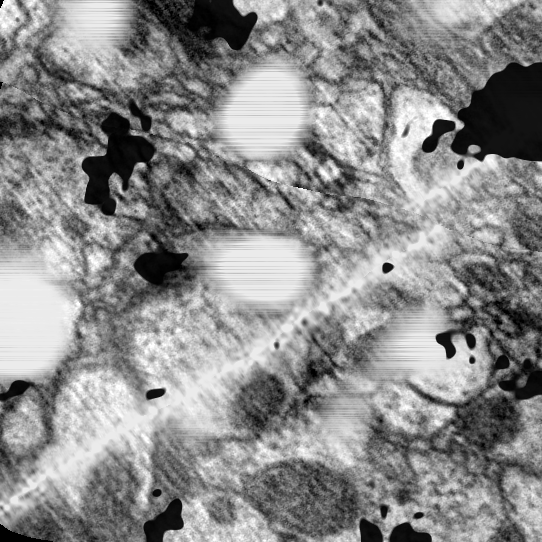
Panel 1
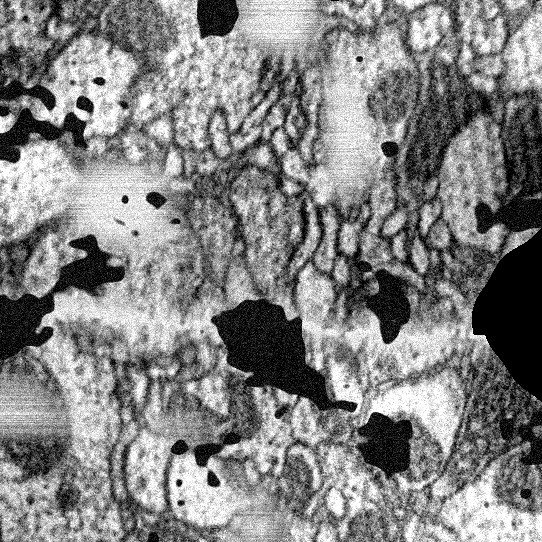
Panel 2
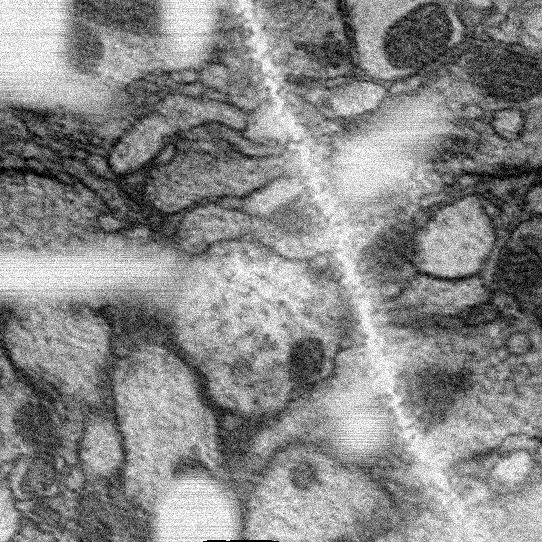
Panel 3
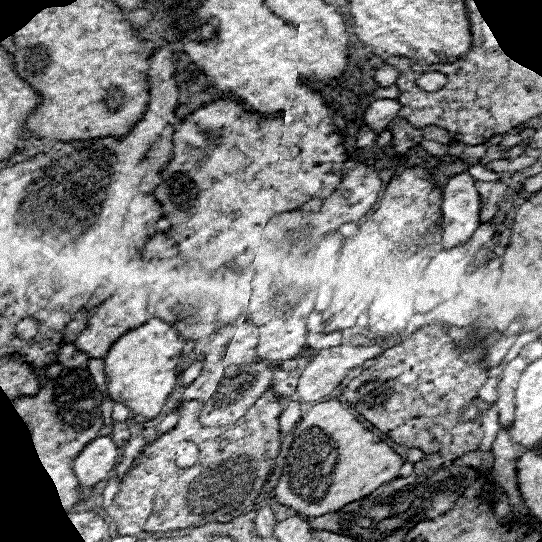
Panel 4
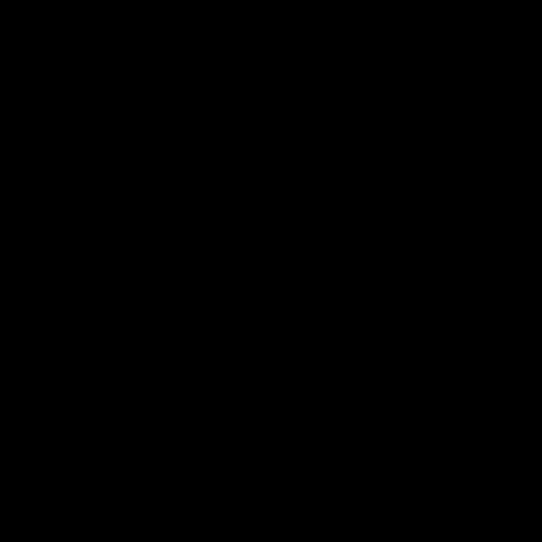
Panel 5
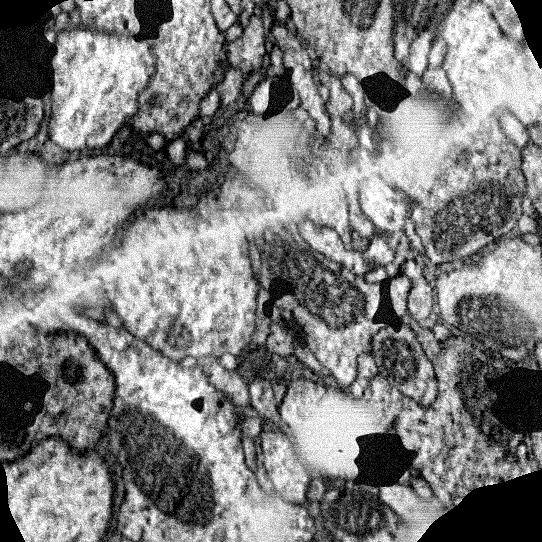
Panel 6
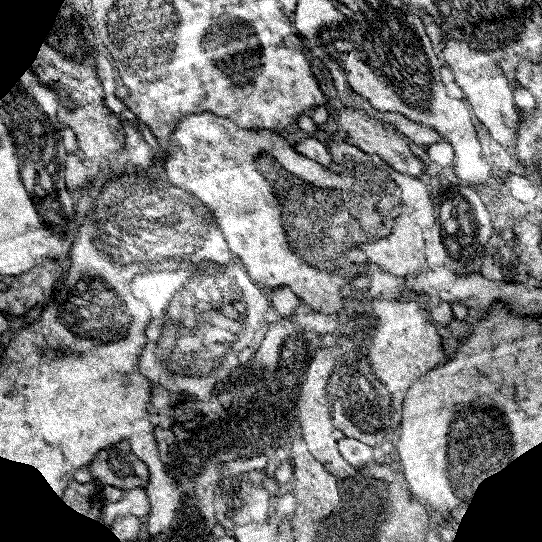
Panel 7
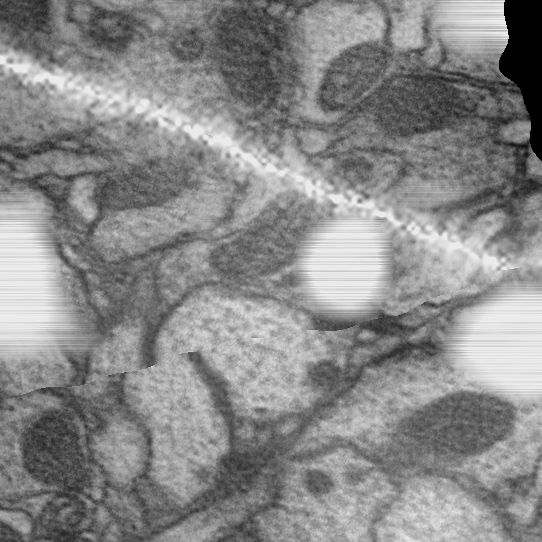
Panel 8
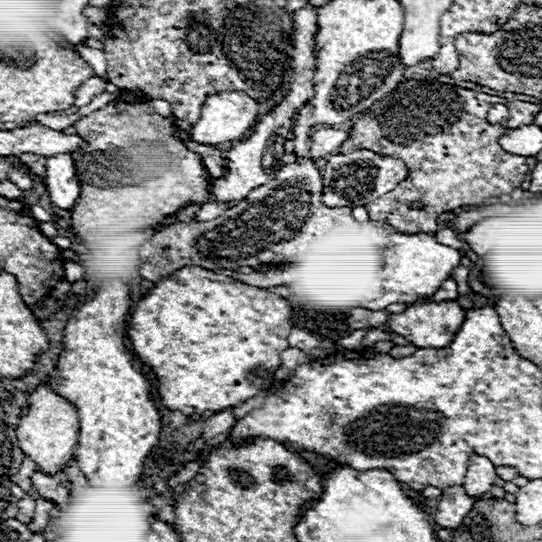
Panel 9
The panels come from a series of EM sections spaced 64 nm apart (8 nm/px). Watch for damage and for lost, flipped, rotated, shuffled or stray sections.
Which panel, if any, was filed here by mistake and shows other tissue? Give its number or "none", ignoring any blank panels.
7

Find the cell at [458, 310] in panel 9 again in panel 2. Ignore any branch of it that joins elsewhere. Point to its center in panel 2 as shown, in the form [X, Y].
[146, 461]

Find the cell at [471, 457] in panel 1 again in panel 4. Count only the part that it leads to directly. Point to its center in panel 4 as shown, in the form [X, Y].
[69, 357]

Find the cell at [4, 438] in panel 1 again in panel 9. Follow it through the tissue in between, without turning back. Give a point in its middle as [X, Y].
[48, 431]

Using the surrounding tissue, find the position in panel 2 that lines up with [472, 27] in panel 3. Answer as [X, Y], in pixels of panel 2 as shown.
[419, 500]

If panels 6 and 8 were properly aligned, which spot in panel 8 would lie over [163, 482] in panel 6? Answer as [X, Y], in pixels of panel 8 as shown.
[456, 438]

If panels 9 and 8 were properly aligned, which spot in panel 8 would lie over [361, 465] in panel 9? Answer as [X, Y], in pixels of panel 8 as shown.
[432, 460]

